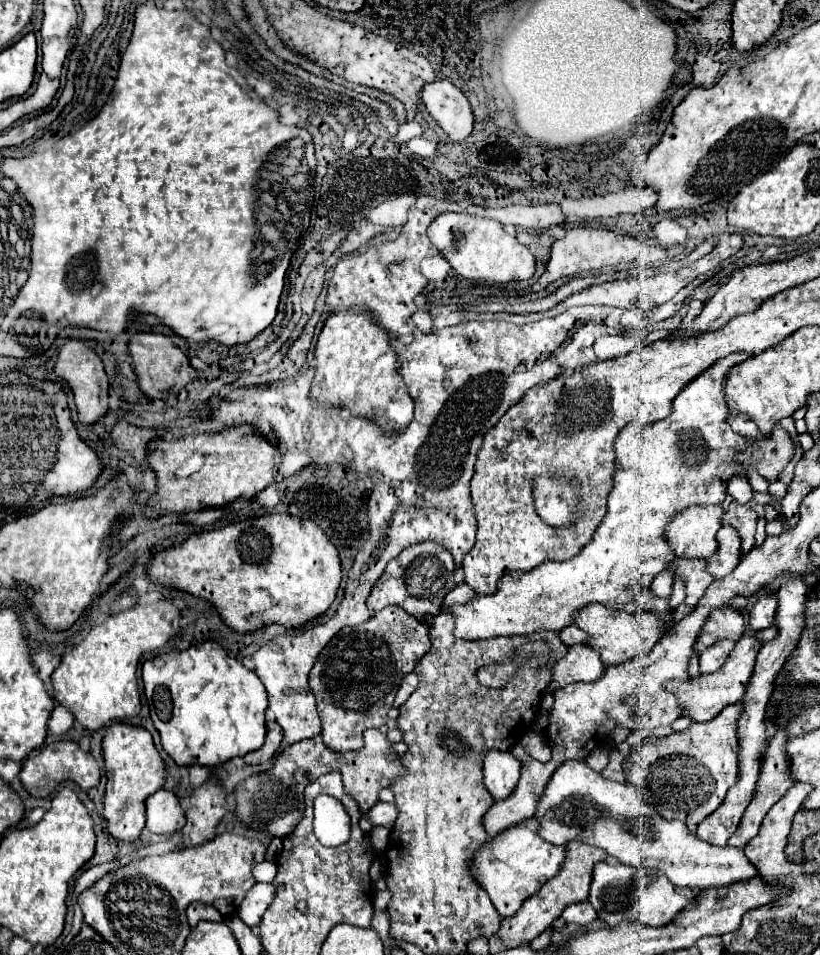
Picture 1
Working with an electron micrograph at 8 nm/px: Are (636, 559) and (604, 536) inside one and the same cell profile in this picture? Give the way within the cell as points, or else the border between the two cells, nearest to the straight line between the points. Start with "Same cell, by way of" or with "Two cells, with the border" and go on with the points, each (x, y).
Same cell, by way of (618, 548)

